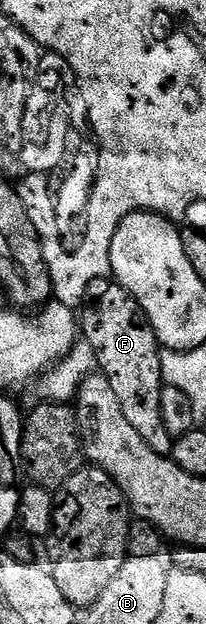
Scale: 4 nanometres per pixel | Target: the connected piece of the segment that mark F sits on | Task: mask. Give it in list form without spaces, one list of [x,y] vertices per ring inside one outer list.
[[[116,281],[107,282],[106,285],[107,287],[98,296],[97,294],[93,296],[94,303],[87,302],[81,308],[81,334],[84,336],[84,342],[92,345],[97,370],[106,378],[108,385],[112,385],[116,398],[120,400],[120,409],[124,409],[124,417],[128,417],[132,429],[136,429],[136,433],[144,437],[144,445],[148,445],[156,453],[169,456],[175,440],[168,433],[168,429],[164,429],[164,417],[160,417],[160,393],[164,384],[162,382],[162,351],[158,338],[148,317],[132,297],[132,293],[128,293]]]

